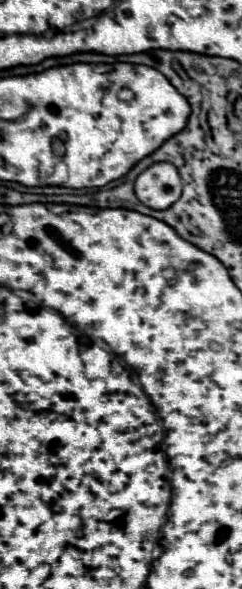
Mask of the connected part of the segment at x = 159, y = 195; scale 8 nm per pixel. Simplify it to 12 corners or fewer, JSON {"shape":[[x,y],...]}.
{"shape":[[155,163],[135,179],[137,199],[167,209],[183,181],[171,163]]}

